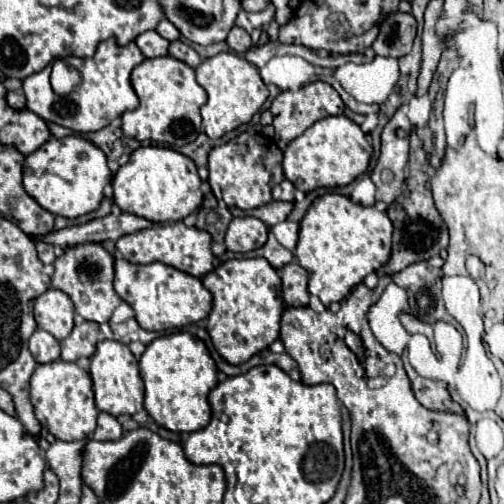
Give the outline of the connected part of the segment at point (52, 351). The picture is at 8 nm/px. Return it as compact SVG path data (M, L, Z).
M36 329L30 337L30 353L38 363L50 363L60 359L60 343L44 329Z

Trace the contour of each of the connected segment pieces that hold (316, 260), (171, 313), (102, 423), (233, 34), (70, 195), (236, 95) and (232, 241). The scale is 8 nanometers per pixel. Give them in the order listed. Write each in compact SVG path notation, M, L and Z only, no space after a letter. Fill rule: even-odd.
M326 193L318 197L300 221L296 261L308 271L308 291L320 297L324 307L342 301L368 273L380 269L392 251L392 221L376 207L364 207L352 199Z
M116 255L114 291L118 293L120 299L124 299L136 311L136 321L146 331L164 331L172 327L184 327L208 317L212 309L212 295L198 277L192 277L164 263L136 265Z
M100 413L98 415L98 427L94 431L94 439L96 441L116 441L122 437L122 425L118 423L118 419L110 413Z
M232 27L228 37L226 37L226 43L236 53L244 53L244 51L248 51L252 47L252 39L242 27Z
M68 135L62 139L52 137L24 159L26 193L42 209L66 219L76 219L96 211L104 197L104 185L108 183L108 177L110 169L106 165L106 155L94 143L78 135Z
M218 53L216 57L202 61L196 67L196 79L208 93L208 101L200 107L200 115L202 127L210 139L220 139L224 133L248 123L268 97L268 89L258 73L258 67L252 67L252 63L236 53Z
M236 217L226 231L226 247L236 253L248 253L266 243L268 227L256 217Z

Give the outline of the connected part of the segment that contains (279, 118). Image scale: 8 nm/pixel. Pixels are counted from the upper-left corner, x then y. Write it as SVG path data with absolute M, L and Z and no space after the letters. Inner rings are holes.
M316 81L316 83L308 83L304 87L300 87L298 91L282 91L274 101L272 101L272 115L274 115L274 141L276 143L284 143L288 145L290 141L294 141L296 137L300 137L308 127L312 127L316 121L330 117L330 115L342 115L344 113L344 103L340 99L340 95L336 93L336 89L324 81Z

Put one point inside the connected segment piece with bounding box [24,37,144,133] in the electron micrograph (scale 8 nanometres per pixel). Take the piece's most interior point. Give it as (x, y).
(105, 92)

